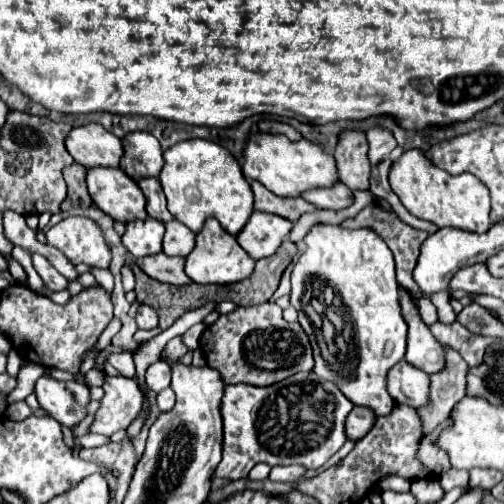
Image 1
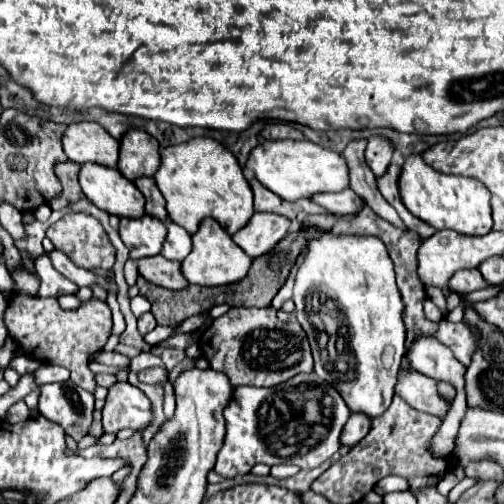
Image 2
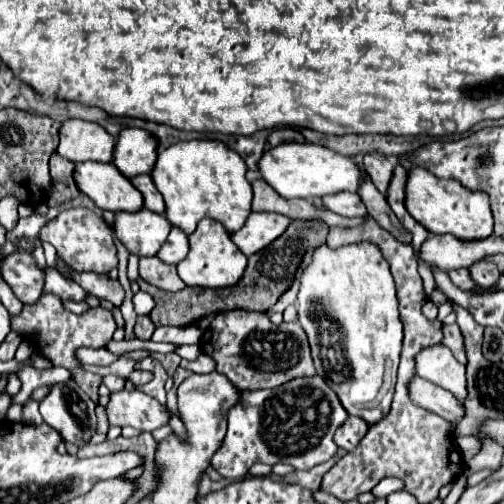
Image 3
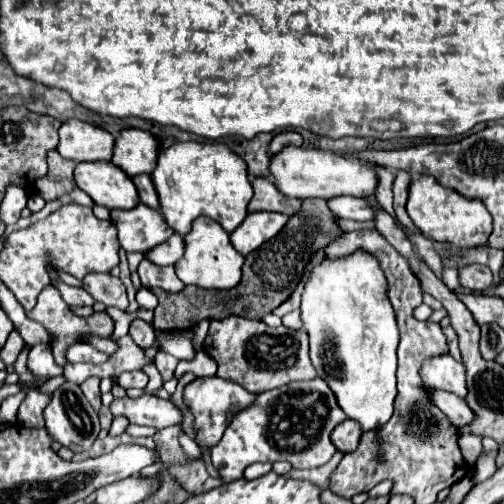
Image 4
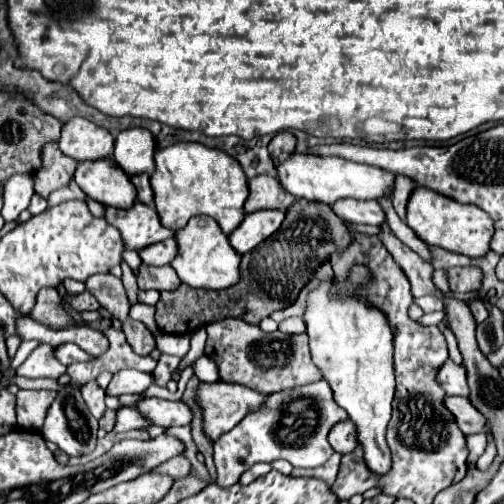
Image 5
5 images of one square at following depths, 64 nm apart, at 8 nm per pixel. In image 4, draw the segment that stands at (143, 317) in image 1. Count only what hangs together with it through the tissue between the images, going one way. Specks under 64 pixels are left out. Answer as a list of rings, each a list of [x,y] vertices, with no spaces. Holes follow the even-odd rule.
[[[135,319],[130,324],[130,332],[132,340],[140,346],[140,348],[150,348],[154,346],[154,328],[141,319]]]

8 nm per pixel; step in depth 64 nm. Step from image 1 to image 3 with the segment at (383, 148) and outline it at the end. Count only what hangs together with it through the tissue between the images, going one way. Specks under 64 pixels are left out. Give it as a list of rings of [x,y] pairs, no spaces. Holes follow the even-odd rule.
[[[368,152],[368,154],[364,154],[362,162],[364,162],[366,172],[370,174],[372,182],[376,184],[376,188],[384,194],[386,186],[388,186],[388,180],[392,176],[392,164],[390,164],[388,156],[384,156],[380,152]]]

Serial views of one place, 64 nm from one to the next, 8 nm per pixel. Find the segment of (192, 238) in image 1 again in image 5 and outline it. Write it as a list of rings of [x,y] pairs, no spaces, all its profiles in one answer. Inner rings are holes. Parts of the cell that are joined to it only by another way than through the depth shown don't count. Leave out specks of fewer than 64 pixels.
[[[168,238],[164,242],[158,242],[158,244],[152,244],[152,246],[140,250],[142,262],[150,264],[150,266],[166,266],[176,258],[176,254],[178,254],[176,238]]]

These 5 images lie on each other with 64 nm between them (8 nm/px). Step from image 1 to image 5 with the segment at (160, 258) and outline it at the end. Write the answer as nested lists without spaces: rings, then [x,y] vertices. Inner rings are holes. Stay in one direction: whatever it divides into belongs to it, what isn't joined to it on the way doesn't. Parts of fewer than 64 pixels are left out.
[[[140,264],[138,268],[138,288],[140,290],[154,289],[161,291],[172,291],[178,288],[182,282],[176,276],[172,266],[148,266],[148,264]]]

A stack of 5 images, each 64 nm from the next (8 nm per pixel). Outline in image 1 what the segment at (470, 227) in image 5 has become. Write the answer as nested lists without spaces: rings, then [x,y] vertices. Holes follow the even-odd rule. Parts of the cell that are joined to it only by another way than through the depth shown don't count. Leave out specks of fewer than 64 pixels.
[[[406,150],[396,162],[392,162],[390,174],[388,174],[390,186],[396,192],[396,196],[402,200],[406,210],[414,214],[416,218],[430,220],[438,228],[450,226],[460,228],[468,232],[486,232],[490,228],[490,194],[480,180],[472,174],[458,174],[452,176],[438,166],[434,166],[422,150]]]

